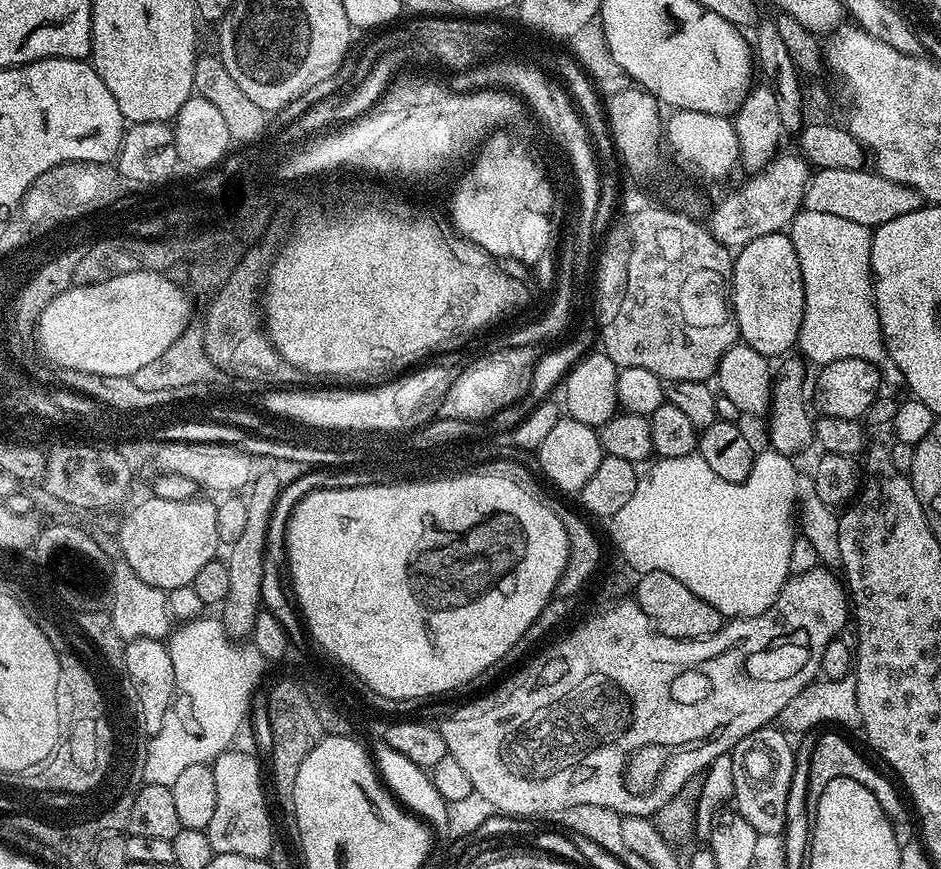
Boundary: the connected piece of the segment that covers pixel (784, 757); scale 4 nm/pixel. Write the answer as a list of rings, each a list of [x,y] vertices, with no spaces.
[[[779,727],[759,728],[742,738],[738,746],[740,756],[731,757],[732,796],[736,799],[734,808],[742,818],[746,818],[757,836],[778,835],[784,831],[786,798],[790,794],[790,782],[796,765],[793,741],[787,739],[791,740]]]

